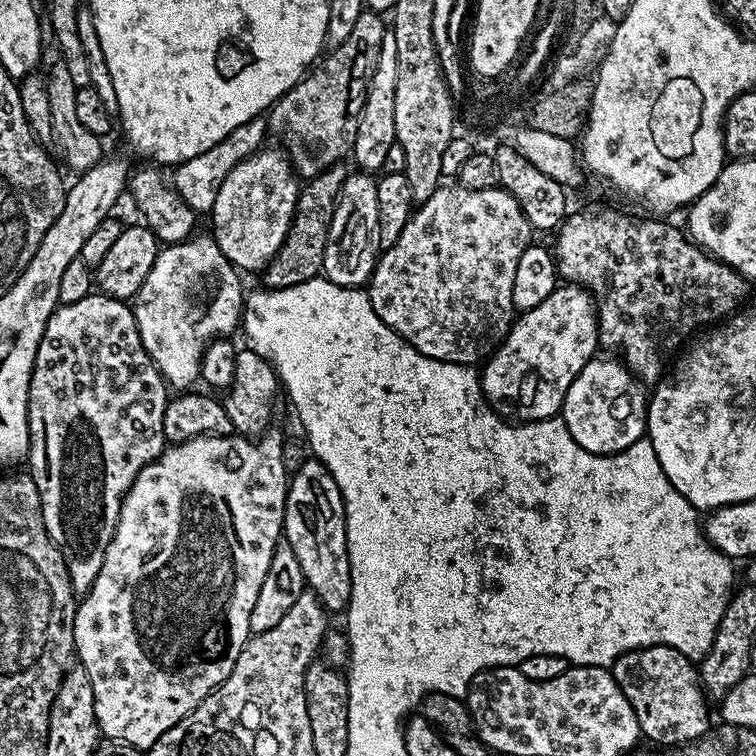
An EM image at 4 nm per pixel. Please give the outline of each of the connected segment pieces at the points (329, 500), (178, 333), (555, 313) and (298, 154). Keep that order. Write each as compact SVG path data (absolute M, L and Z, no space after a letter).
M308 458L300 469L291 473L284 507L283 539L294 550L298 557L298 566L302 566L305 585L316 595L321 606L329 613L343 613L348 606L348 599L352 593L352 579L350 578L350 558L348 557L348 531L344 521L344 499L338 490L338 482L326 470L321 460Z
M193 234L187 240L161 247L156 255L154 266L150 266L150 274L146 274L146 282L142 282L136 292L131 310L136 316L138 334L142 338L142 346L146 346L146 354L150 354L173 389L191 389L191 384L201 379L200 360L204 349L213 340L231 337L235 328L237 331L246 295L245 289L240 289L240 276L241 273L225 258L216 245L216 237L211 234Z
M557 286L546 302L515 317L508 336L488 357L480 372L485 401L512 422L548 420L563 409L566 390L597 355L598 341L593 297L579 286Z
M365 10L358 22L354 22L350 38L346 38L342 46L331 49L267 113L267 131L271 135L273 132L284 143L286 159L297 177L320 175L332 164L341 163L345 159L344 155L347 157L351 153L368 87L382 54L385 31L385 17L379 12Z

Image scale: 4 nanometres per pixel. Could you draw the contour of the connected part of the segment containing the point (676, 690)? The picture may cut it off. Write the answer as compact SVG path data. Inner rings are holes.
M661 644L649 648L635 648L633 652L619 656L613 662L610 671L612 677L618 682L622 694L626 694L626 698L638 718L640 734L645 741L653 740L656 744L683 746L707 734L710 721L708 721L708 708L704 705L706 693L701 687L697 665L689 660L686 654Z

